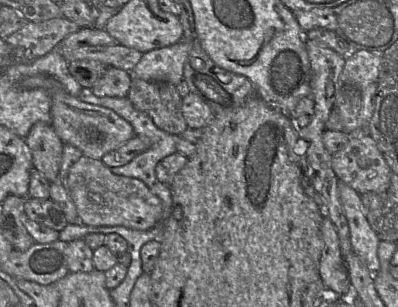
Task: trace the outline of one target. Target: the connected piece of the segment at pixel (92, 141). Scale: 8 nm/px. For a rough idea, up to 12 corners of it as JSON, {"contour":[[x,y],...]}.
{"contour":[[53,77],[23,78],[51,97],[63,144],[102,157],[135,137],[114,111],[71,96]]}

